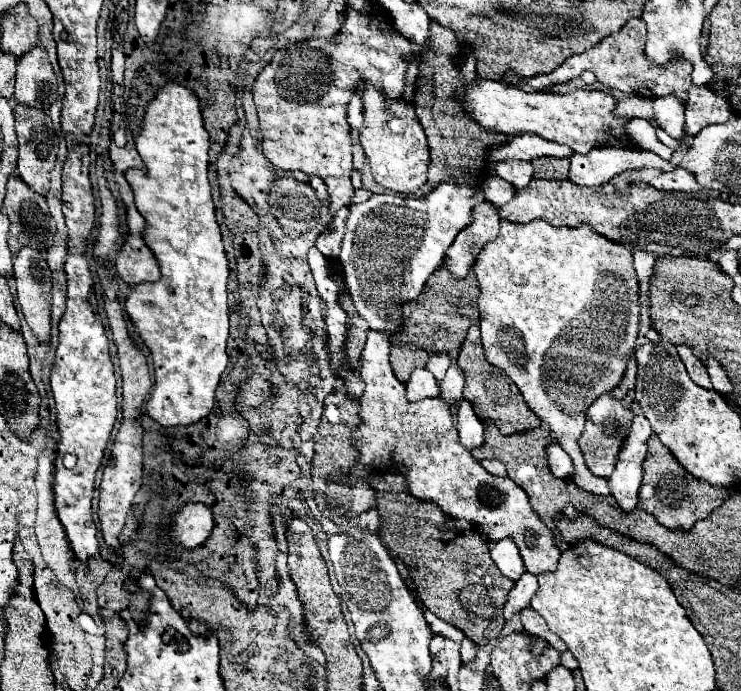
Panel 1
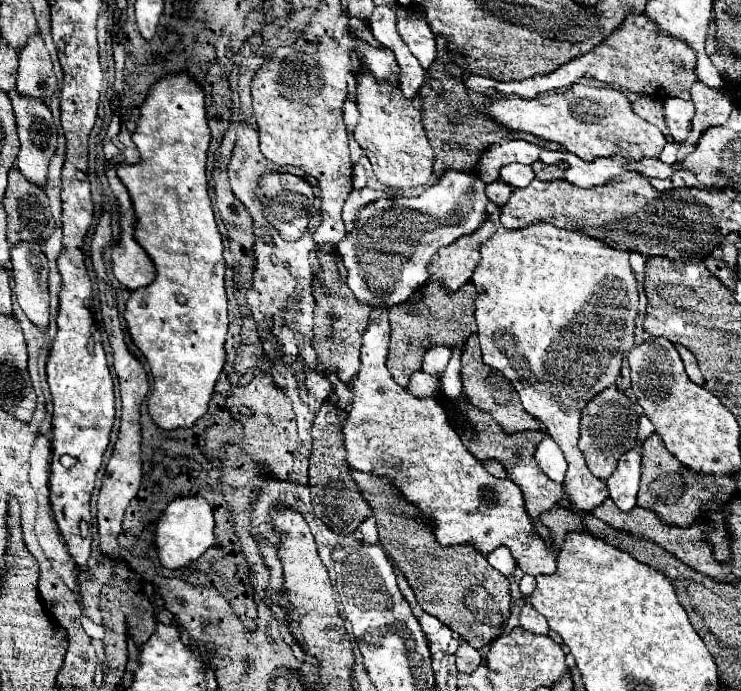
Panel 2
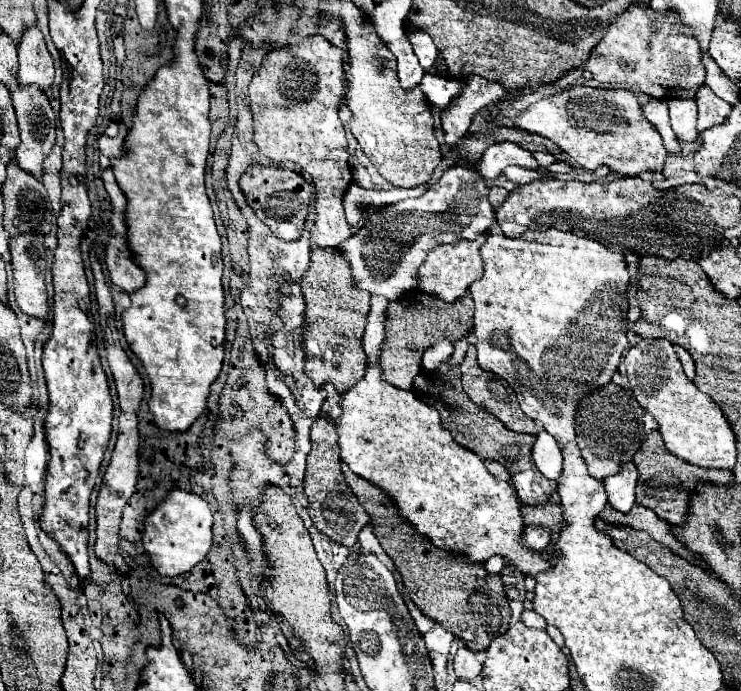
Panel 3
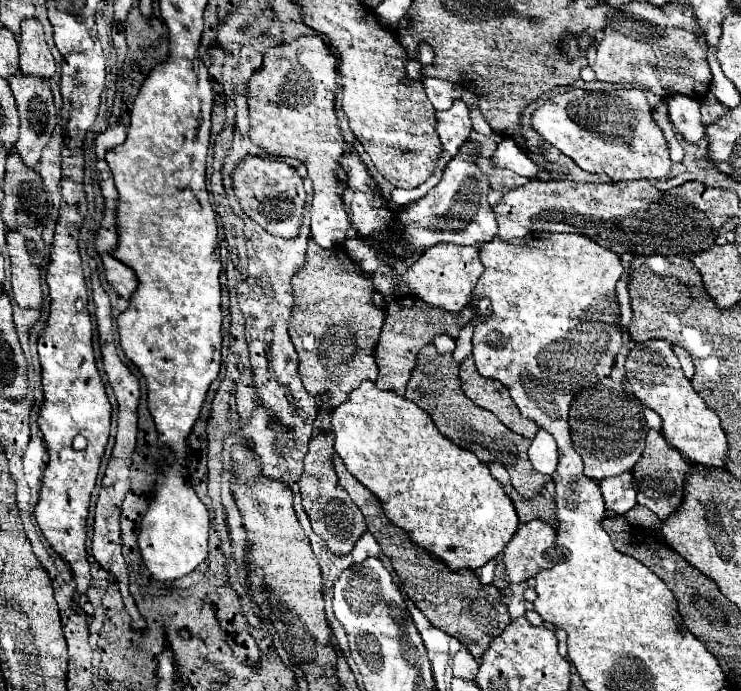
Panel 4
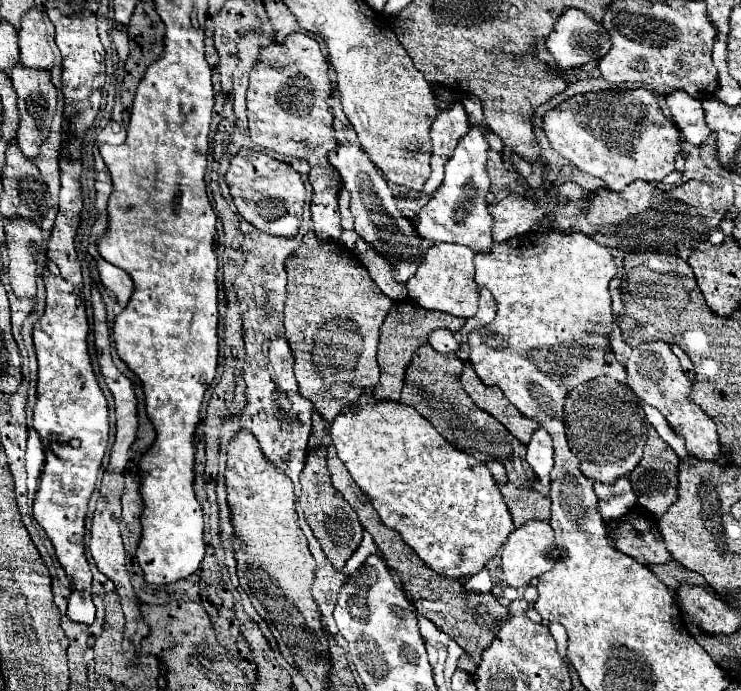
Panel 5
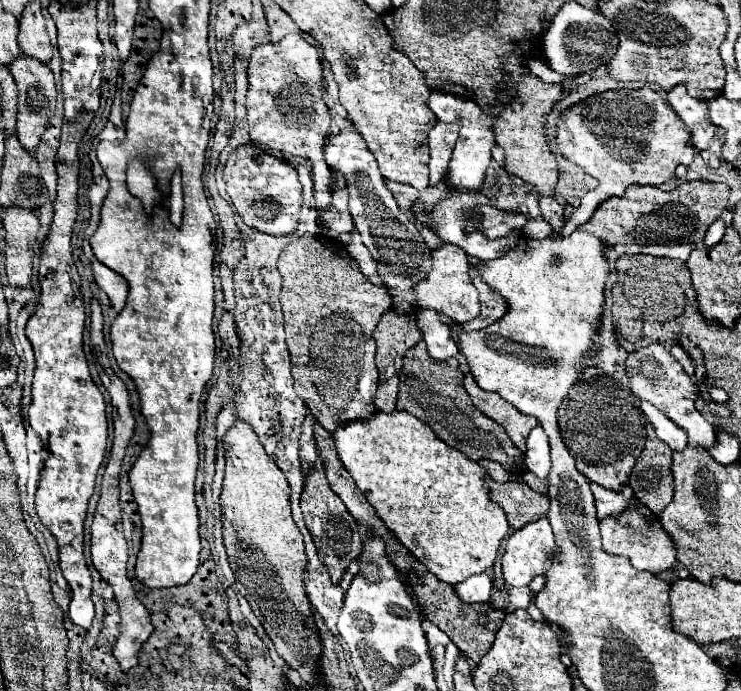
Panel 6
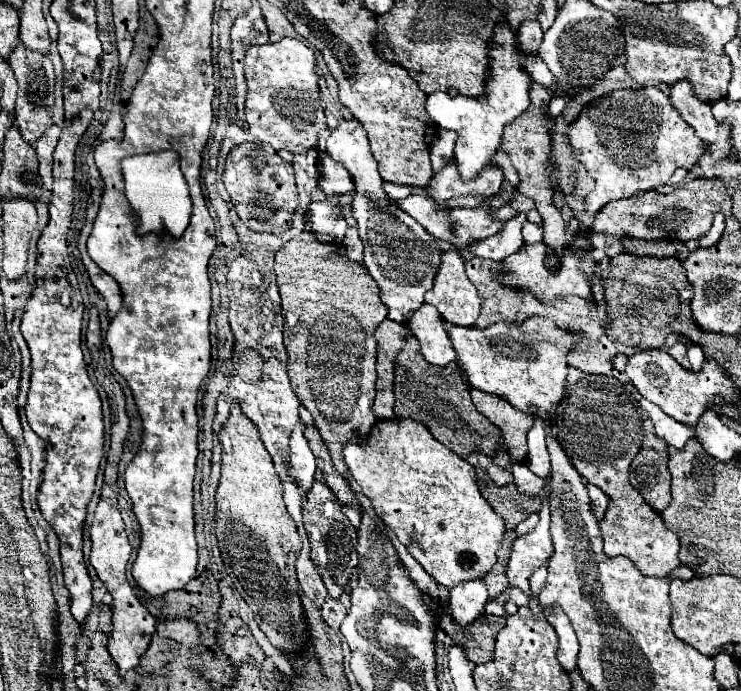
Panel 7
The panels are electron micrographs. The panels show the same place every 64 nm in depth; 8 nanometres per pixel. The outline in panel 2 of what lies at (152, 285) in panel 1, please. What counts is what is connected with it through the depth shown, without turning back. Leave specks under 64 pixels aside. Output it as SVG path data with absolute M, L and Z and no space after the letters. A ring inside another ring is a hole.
M188 72L164 74L148 90L144 104L140 106L140 120L136 132L132 134L132 142L140 152L140 162L118 164L116 174L132 198L136 214L134 240L152 258L156 278L146 288L132 292L124 310L124 320L136 348L144 354L154 376L152 394L148 398L148 412L152 420L164 430L188 428L208 412L208 400L226 364L224 338L228 330L222 238L216 228L206 188L206 152L210 144L210 128L206 120L204 90L192 76L188 76ZM178 296L184 296L186 304L180 304Z

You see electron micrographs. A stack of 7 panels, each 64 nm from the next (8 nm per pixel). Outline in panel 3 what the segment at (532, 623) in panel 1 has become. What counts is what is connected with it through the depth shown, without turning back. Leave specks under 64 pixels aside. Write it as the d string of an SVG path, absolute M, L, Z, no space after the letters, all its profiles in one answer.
M524 610L522 622L524 622L528 628L538 628L538 630L546 628L546 620L544 620L538 612L534 612L534 610Z

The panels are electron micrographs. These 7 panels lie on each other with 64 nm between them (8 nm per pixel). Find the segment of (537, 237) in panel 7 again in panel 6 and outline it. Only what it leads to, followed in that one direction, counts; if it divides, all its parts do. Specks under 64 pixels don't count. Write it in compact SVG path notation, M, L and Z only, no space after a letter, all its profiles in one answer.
M543 219L528 220L525 224L522 233L526 238L541 240L550 236L552 232L551 226Z

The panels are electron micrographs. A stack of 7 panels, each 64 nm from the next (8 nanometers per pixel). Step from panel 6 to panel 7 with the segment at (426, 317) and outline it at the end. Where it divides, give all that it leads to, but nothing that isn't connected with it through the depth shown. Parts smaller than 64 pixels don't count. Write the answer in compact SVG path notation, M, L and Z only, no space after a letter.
M430 304L418 308L406 324L414 338L420 342L420 354L426 362L434 366L448 366L456 360L456 352L450 344L450 338L444 330L444 320L438 316L438 310Z

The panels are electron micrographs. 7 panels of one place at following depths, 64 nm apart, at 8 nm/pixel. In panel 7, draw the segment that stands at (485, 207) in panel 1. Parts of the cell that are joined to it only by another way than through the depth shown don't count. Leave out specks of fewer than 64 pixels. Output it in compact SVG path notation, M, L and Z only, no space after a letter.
M450 248L442 252L442 264L438 270L438 276L434 278L434 286L430 292L426 292L426 304L436 306L440 316L454 324L454 326L464 326L470 328L476 324L478 314L480 314L480 298L476 294L474 284L468 282L466 272L464 272L464 260L460 258L460 252L456 248Z

